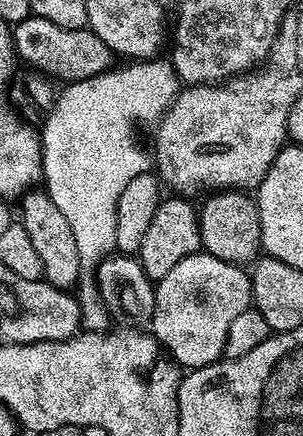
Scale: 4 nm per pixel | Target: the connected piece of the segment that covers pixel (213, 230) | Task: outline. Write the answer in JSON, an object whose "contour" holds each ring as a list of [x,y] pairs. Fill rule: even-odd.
{"contour":[[[219,190],[202,200],[202,206],[200,202],[197,207],[202,250],[225,262],[249,267],[263,253],[257,201],[241,190]]]}

